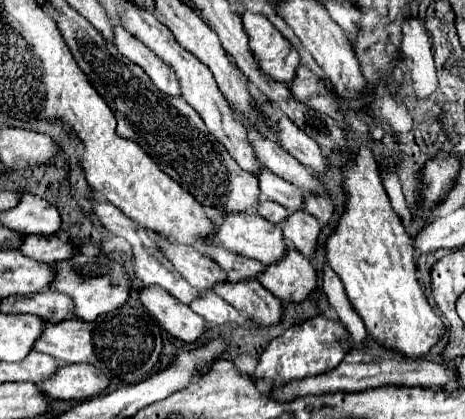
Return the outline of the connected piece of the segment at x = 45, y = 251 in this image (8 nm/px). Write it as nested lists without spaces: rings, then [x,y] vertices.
[[[27,234],[25,242],[17,248],[17,252],[45,264],[53,264],[59,260],[65,260],[73,254],[73,246],[67,238],[57,236],[43,236],[43,234]]]

